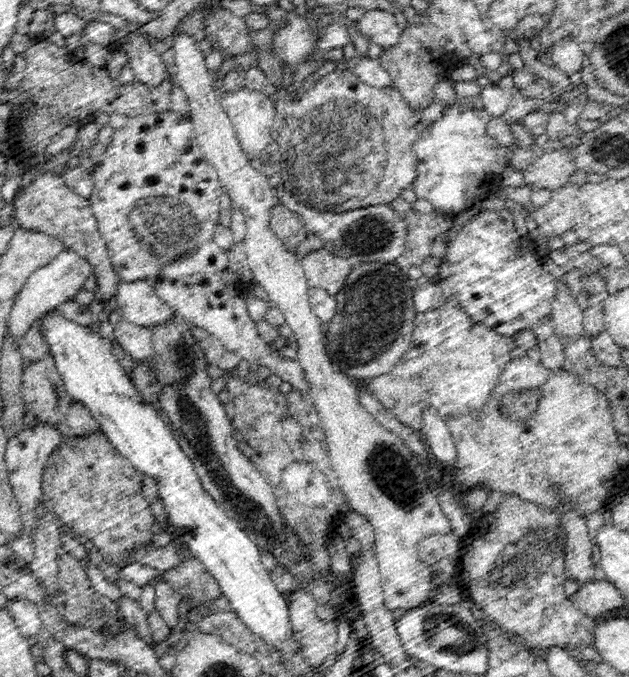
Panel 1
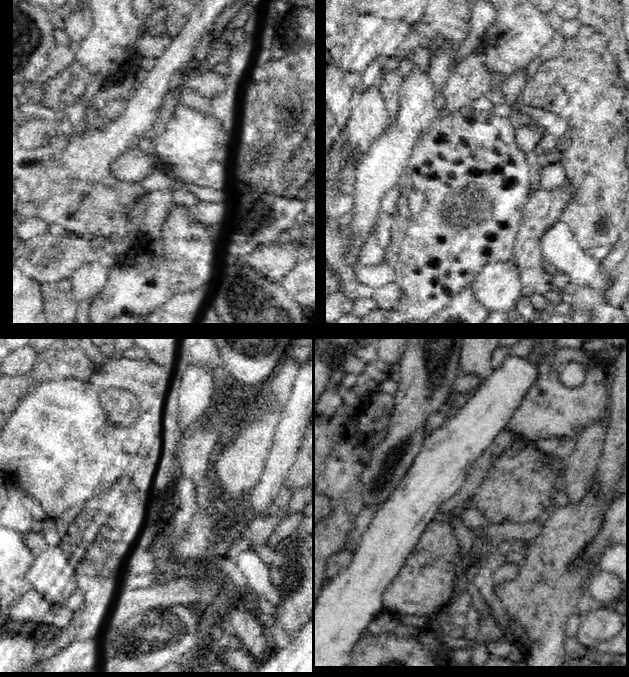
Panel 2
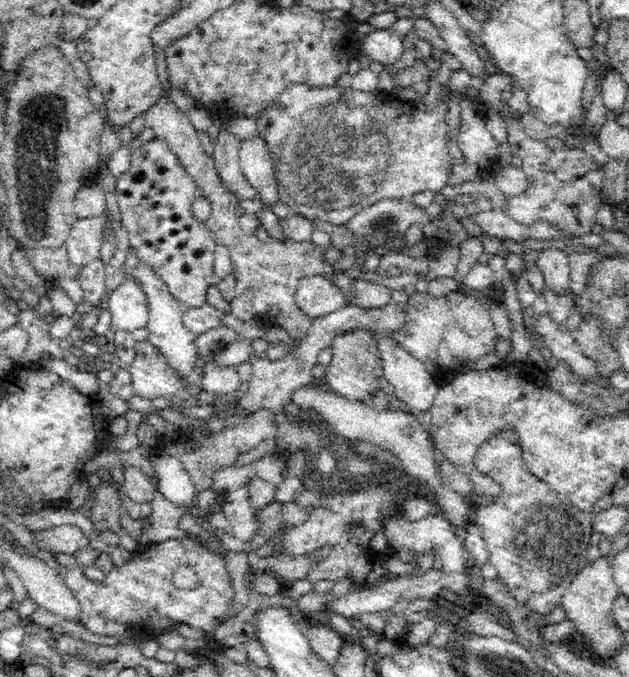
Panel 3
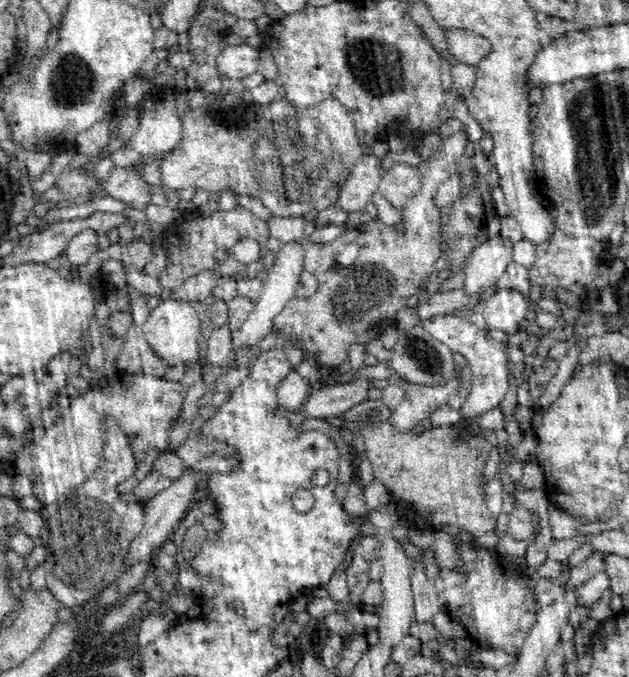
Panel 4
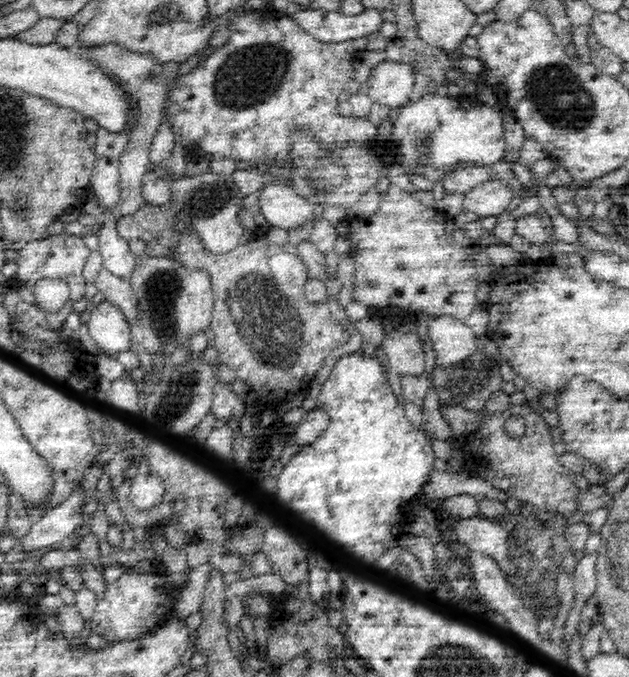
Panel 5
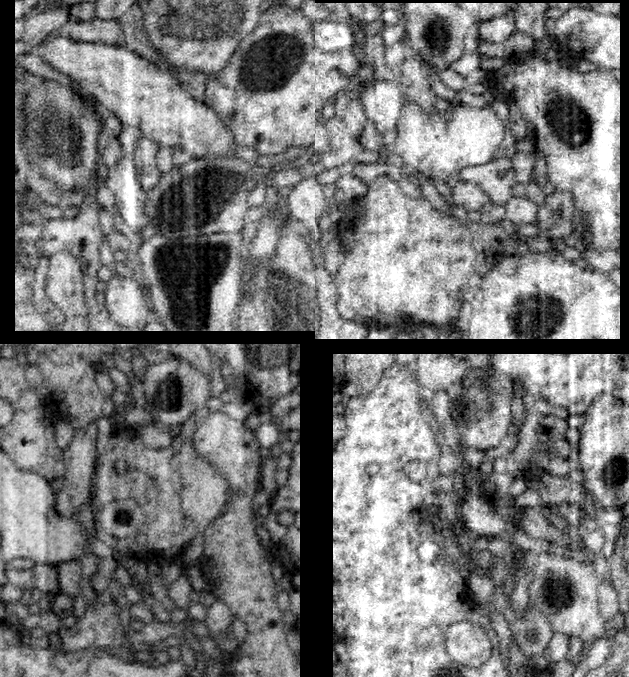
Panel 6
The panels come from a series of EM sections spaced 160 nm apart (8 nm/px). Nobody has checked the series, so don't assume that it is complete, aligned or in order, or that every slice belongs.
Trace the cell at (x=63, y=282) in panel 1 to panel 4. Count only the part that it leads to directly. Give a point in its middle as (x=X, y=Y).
(x=485, y=0)

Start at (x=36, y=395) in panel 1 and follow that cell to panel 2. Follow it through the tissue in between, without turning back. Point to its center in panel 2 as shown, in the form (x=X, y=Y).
(x=548, y=410)

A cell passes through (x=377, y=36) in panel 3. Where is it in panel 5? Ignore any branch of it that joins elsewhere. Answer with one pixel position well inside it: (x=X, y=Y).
(x=391, y=83)

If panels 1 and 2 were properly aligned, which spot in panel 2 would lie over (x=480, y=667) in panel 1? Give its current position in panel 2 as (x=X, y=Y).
(x=128, y=658)

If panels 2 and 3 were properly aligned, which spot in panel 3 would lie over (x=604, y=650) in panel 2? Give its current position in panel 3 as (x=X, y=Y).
(x=16, y=663)

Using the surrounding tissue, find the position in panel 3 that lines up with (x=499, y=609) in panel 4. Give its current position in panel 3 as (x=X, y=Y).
(x=129, y=609)

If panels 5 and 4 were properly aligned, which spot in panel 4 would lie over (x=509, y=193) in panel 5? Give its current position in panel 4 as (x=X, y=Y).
(x=116, y=188)

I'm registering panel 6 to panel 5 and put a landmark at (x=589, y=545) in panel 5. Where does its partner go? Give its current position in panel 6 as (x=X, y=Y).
(x=615, y=546)

